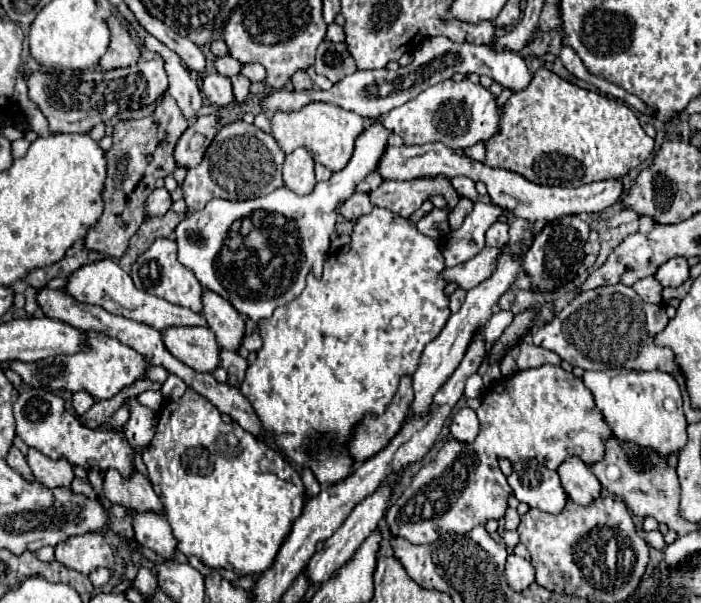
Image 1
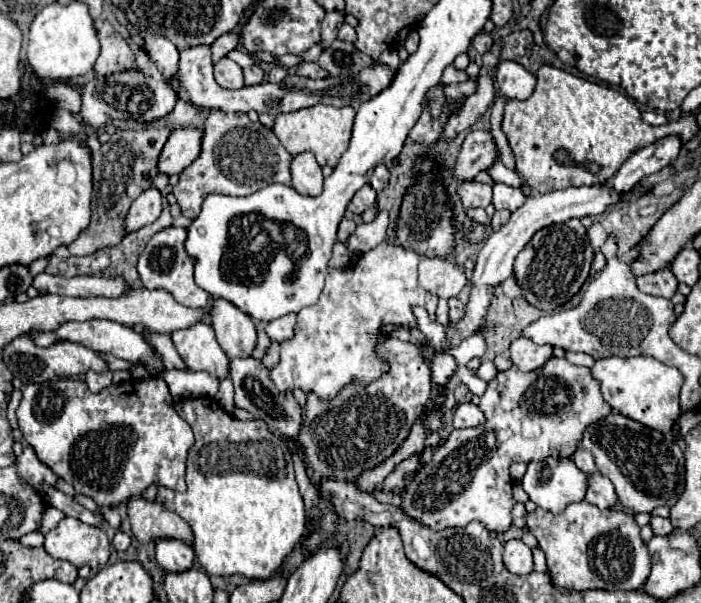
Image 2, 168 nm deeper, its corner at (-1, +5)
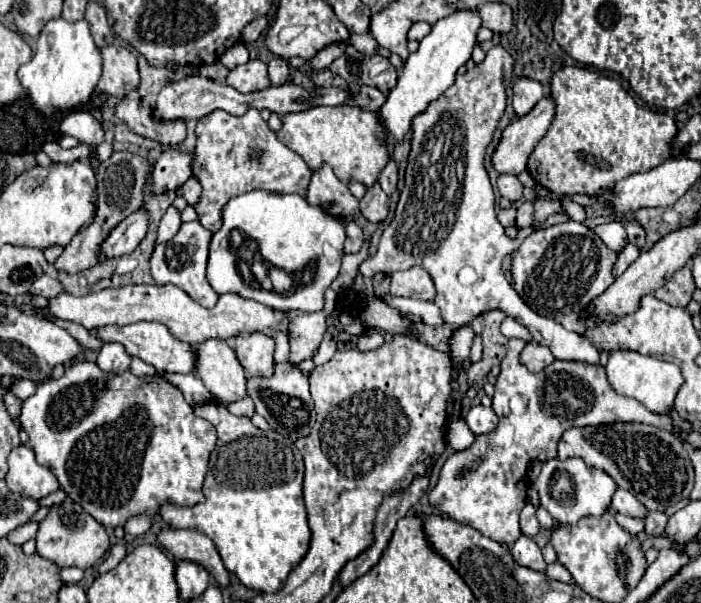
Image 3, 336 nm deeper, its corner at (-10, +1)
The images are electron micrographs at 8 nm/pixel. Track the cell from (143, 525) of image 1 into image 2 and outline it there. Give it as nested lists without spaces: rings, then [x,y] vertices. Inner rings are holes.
[[[157,539],[155,541],[157,563],[167,571],[185,571],[193,565],[193,547],[181,539]]]

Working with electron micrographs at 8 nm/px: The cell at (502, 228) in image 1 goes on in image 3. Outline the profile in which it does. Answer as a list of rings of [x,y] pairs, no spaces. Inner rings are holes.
[[[524,201],[520,207],[518,207],[518,217],[516,217],[516,227],[522,229],[522,227],[530,227],[534,221],[534,201]]]

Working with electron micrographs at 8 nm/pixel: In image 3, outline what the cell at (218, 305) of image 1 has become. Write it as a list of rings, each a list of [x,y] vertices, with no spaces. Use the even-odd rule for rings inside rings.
[[[250,333],[248,337],[232,339],[232,347],[238,355],[238,361],[248,375],[268,377],[274,371],[274,339],[266,333]]]

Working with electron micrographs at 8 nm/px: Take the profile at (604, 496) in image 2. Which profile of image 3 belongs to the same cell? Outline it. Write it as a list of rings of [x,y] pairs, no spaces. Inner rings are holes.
[[[618,489],[614,493],[612,509],[618,513],[624,513],[624,515],[630,515],[630,517],[642,517],[644,519],[648,515],[648,509],[630,491],[624,491],[624,489]]]

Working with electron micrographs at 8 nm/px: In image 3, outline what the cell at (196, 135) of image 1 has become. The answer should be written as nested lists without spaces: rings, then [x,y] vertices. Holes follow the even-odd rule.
[[[168,147],[152,167],[150,185],[156,195],[160,191],[176,191],[192,175],[192,155]]]

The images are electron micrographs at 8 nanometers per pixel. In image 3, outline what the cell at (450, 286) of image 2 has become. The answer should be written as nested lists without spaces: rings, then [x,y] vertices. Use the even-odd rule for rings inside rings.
[[[412,267],[406,271],[398,271],[390,275],[390,293],[430,301],[434,299],[434,283],[430,275],[422,267]]]

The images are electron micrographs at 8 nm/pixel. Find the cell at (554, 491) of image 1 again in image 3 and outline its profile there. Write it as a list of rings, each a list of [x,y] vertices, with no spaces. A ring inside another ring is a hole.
[[[568,457],[564,461],[560,459],[544,461],[542,471],[532,485],[540,495],[540,505],[552,515],[556,523],[566,523],[566,525],[576,525],[582,517],[590,515],[600,517],[602,513],[606,513],[610,509],[612,495],[618,489],[616,481],[606,471],[588,467],[578,457]]]

